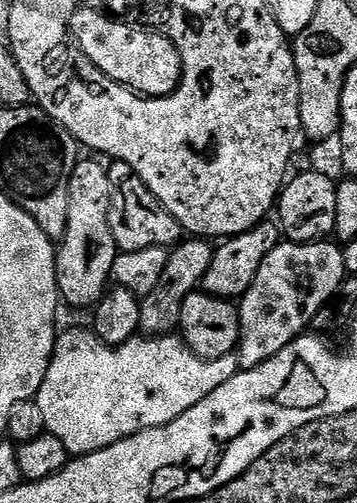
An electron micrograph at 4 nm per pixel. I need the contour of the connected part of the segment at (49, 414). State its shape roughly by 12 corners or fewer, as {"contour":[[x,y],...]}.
{"contour":[[66,332],[36,397],[71,457],[180,418],[240,371],[181,335]]}

